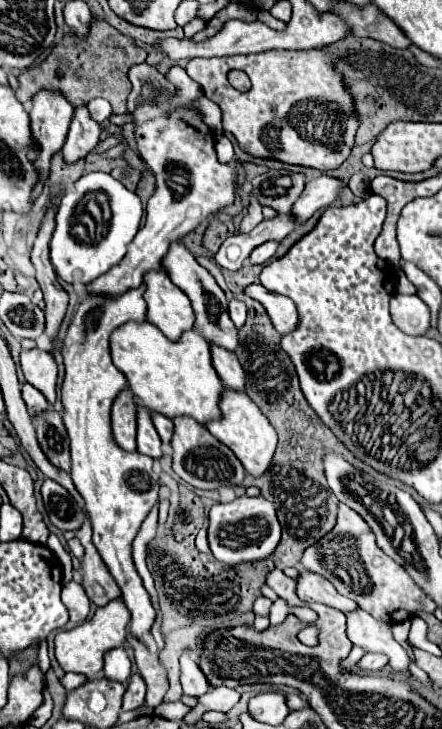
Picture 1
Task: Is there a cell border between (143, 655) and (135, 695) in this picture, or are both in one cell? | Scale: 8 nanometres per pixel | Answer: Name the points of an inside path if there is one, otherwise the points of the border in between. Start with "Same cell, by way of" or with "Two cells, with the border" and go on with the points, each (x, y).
Two cells, with the border (138, 672), (139, 675), (141, 675), (141, 677), (143, 678), (143, 681), (146, 683), (146, 697), (144, 706)

